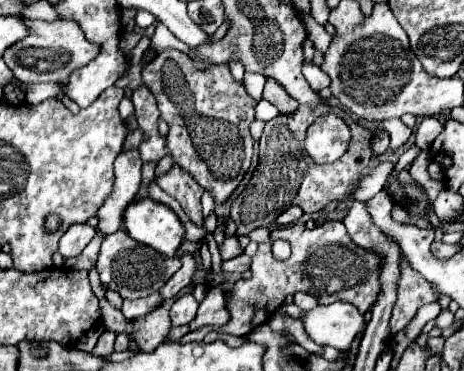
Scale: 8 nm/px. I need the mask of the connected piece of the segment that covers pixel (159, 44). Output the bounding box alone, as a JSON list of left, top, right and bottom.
[150,23,192,55]

